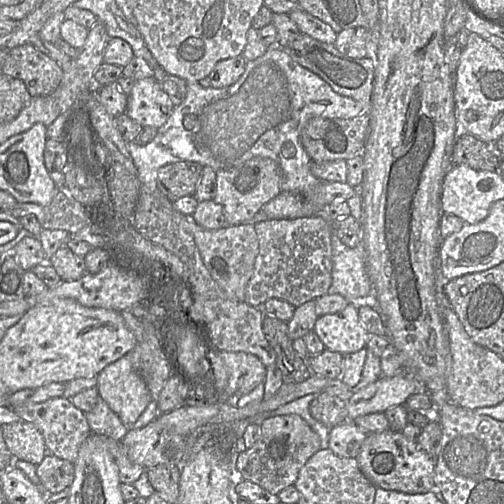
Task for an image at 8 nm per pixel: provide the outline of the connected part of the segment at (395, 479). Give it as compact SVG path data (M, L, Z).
M386 430L369 433L356 457L366 478L376 487L406 494L422 494L433 490L435 458L429 456L416 440L410 440L402 432Z

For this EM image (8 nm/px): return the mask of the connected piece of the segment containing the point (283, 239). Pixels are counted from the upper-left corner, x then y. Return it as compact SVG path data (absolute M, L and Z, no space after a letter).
M315 215L296 219L267 220L256 223L254 227L259 241L259 252L253 275L245 289L245 303L259 308L265 315L263 303L268 299L282 299L296 308L307 301L328 294L333 270L331 244L333 229L328 219Z

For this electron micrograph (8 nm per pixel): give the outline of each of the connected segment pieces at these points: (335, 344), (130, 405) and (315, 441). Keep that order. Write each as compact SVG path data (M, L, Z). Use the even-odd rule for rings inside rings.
M348 303L337 313L318 317L313 331L325 349L342 355L358 352L366 347L371 335L360 322L358 306L354 303Z
M129 352L107 365L97 380L100 398L126 427L133 429L133 424L153 400L145 381L133 368Z
M299 415L272 416L261 423L260 436L253 446L234 455L233 468L243 480L278 495L295 484L300 469L320 449L318 434Z

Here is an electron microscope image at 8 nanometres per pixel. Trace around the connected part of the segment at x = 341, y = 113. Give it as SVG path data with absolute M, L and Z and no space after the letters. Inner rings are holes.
M276 45L269 47L259 58L247 61L244 73L230 86L213 88L203 87L198 82L187 82L185 99L173 108L168 120L158 128L154 139L146 145L126 141L126 147L137 168L141 193L151 193L156 199L160 198L166 207L173 206L173 203L157 188L158 169L178 161L198 162L217 171L237 167L254 157L270 158L281 168L281 190L303 193L321 182L312 174L311 158L300 141L303 126L313 117L351 119L364 112L368 113L368 108L352 98L334 92L325 81L296 63L283 48Z

